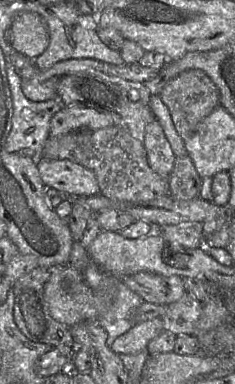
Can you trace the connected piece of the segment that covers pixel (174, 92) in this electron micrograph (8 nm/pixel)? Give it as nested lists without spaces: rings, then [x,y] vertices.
[[[198,69],[187,70],[176,75],[166,81],[156,92],[168,107],[174,127],[183,139],[189,138],[204,118],[219,105],[219,92],[216,85]]]

